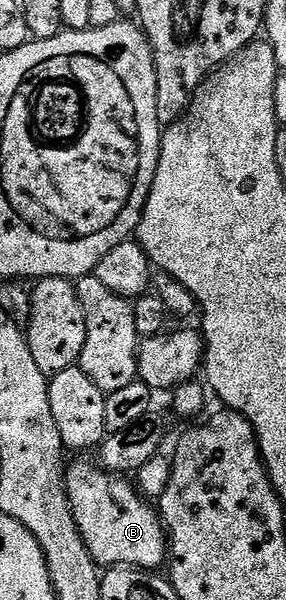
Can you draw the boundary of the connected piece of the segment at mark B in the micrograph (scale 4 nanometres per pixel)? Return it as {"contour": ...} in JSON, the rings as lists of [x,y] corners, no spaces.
{"contour":[[[85,457],[78,463],[70,462],[65,473],[65,492],[69,494],[69,508],[75,517],[75,525],[91,553],[91,557],[102,568],[112,569],[114,567],[132,567],[150,573],[156,572],[157,567],[164,568],[167,556],[170,554],[169,541],[165,524],[156,506],[153,507],[128,483],[128,478],[112,471],[106,471],[104,466],[96,462],[88,463]]]}

